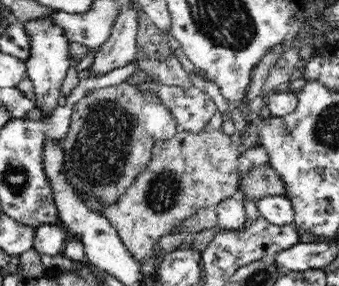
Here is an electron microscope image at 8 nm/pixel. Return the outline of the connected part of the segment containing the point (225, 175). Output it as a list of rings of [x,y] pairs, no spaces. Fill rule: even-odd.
[[[186,129],[178,130],[168,140],[157,141],[153,146],[150,163],[138,174],[136,180],[125,194],[114,204],[103,209],[104,218],[118,232],[126,248],[139,262],[145,262],[154,252],[154,245],[170,232],[178,222],[190,218],[197,210],[207,206],[217,206],[226,198],[237,196],[240,188],[240,175],[237,172],[237,160],[241,152],[240,140],[244,135],[226,135],[221,130],[190,133]]]

